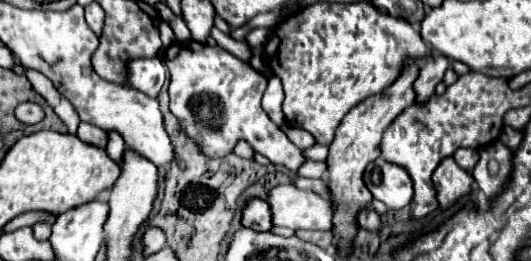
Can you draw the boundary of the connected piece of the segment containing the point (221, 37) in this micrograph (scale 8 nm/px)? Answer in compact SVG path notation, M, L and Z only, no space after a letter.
M216 27L212 28L211 36L215 39L217 45L224 48L237 58L240 58L244 62L248 63L248 60L250 60L253 56L251 48L247 42L238 42L237 40L229 37L229 35L221 32Z

